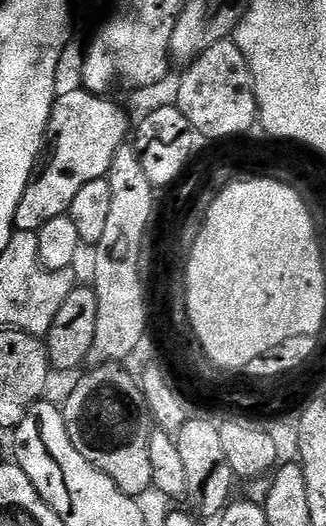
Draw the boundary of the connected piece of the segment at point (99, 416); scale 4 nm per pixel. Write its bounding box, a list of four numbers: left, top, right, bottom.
[63,363,153,498]

